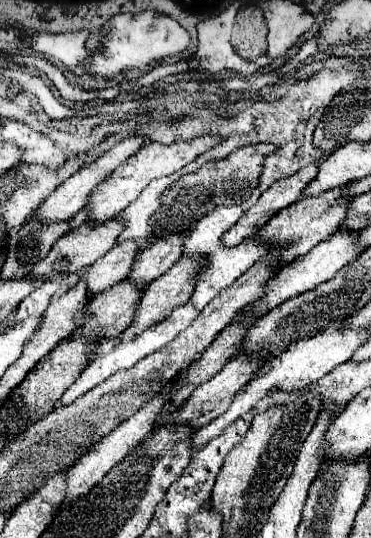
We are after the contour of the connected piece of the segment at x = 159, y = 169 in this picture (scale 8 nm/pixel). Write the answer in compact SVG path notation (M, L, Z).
M199 135L195 139L181 139L181 141L175 141L171 145L163 145L163 143L147 143L143 145L133 157L129 157L125 163L121 163L107 179L103 185L99 185L91 197L89 197L89 203L87 203L87 209L89 209L89 215L87 215L87 221L93 221L93 223L103 223L107 219L113 219L119 211L123 211L131 201L135 201L143 187L147 187L147 183L151 183L153 179L157 177L165 177L165 175L171 175L179 169L183 169L187 163L191 163L199 153L205 153L209 151L211 147L219 145L221 137L219 135Z

